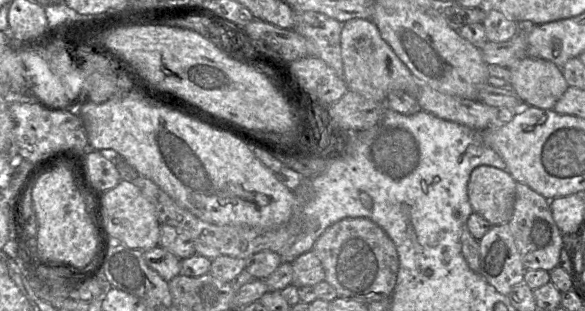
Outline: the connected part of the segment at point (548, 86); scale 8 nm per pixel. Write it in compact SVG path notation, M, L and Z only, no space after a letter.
M527 56L509 69L509 84L526 105L553 109L569 87L561 68L546 59Z

